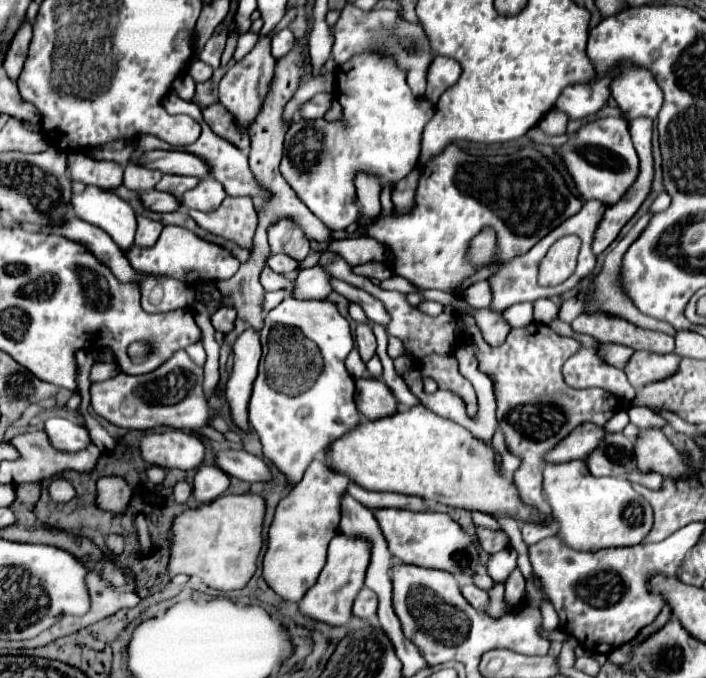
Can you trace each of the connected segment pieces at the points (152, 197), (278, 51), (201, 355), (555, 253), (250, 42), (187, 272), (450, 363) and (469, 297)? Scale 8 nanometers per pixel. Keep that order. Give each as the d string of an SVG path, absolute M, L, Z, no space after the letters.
M150 190L142 194L142 202L146 204L146 208L154 212L176 212L180 208L180 200L176 196L158 190Z
M282 30L272 38L272 56L274 58L282 58L284 54L288 54L288 50L292 50L294 46L294 34L290 30Z
M202 338L195 344L189 345L186 349L188 355L192 358L198 366L204 366L206 362L206 352L202 344Z
M564 236L560 238L546 254L546 258L540 264L540 278L538 282L542 286L556 286L564 282L572 270L576 268L576 256L578 256L580 240L576 236Z
M250 31L241 35L238 39L233 59L235 61L241 60L248 52L250 52L257 40L258 34L254 34Z
M164 226L160 238L156 240L154 246L142 248L132 244L128 252L124 252L124 256L128 258L128 262L132 264L132 268L138 274L148 274L148 276L166 276L166 278L176 278L184 284L196 284L202 280L228 280L232 278L238 268L240 262L224 248L210 244L202 238L198 238L194 232L180 228L180 226Z
M450 354L448 358L440 356L428 356L424 362L418 362L422 376L432 376L438 382L440 390L450 390L456 396L460 396L466 402L466 408L470 414L476 412L476 394L472 384L458 372L458 362Z
M488 280L476 282L464 290L464 300L474 308L488 308L492 302L492 288Z

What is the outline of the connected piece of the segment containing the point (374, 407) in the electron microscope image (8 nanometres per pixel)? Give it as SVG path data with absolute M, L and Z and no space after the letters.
M358 378L356 380L356 404L364 418L380 420L398 412L398 400L390 388L378 378Z

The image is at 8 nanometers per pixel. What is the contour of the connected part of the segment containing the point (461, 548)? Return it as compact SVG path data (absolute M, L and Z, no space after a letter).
M380 508L380 510L376 510L376 520L380 522L384 536L388 538L392 556L396 556L400 562L408 562L408 564L424 566L424 568L446 570L454 576L468 576L468 582L476 574L478 564L480 564L478 544L448 514Z

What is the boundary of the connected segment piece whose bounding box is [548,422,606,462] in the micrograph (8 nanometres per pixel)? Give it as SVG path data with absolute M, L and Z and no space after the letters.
M580 424L552 454L548 456L548 462L568 462L568 460L586 460L600 444L600 440L606 436L606 430L596 424Z

